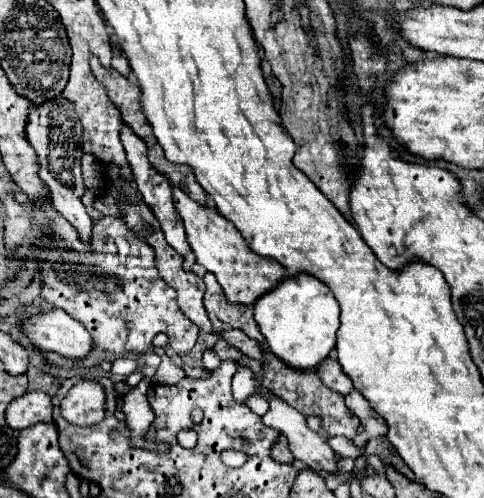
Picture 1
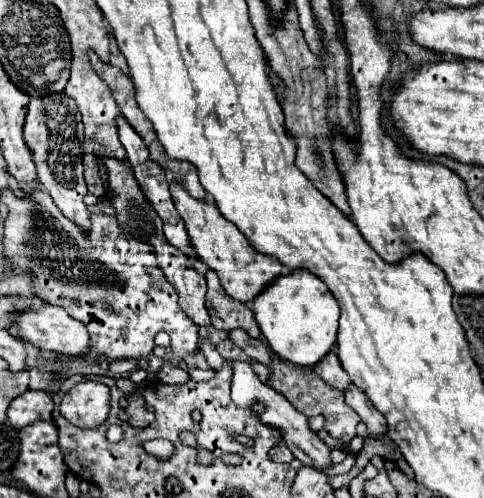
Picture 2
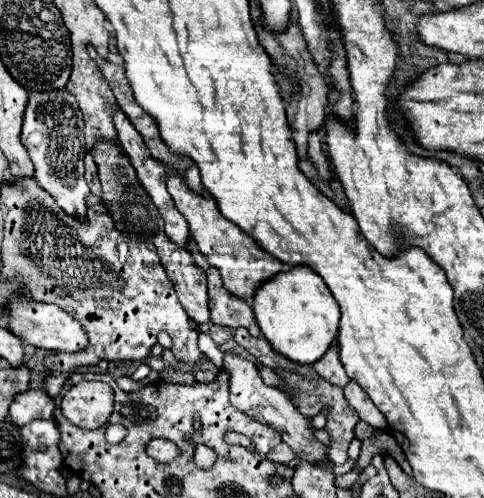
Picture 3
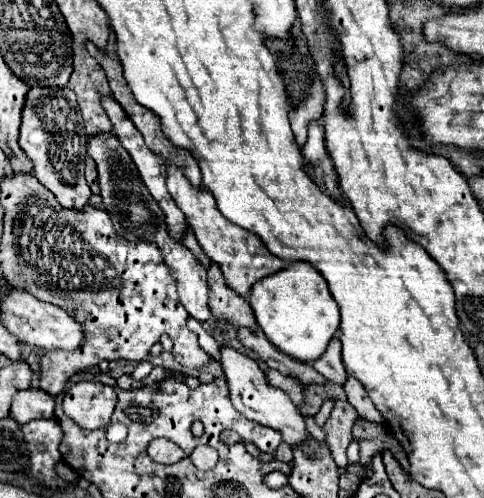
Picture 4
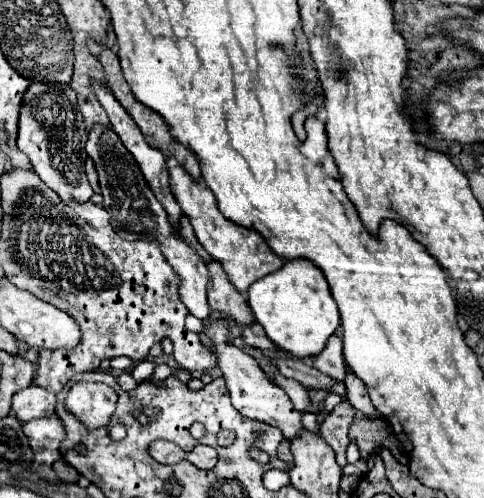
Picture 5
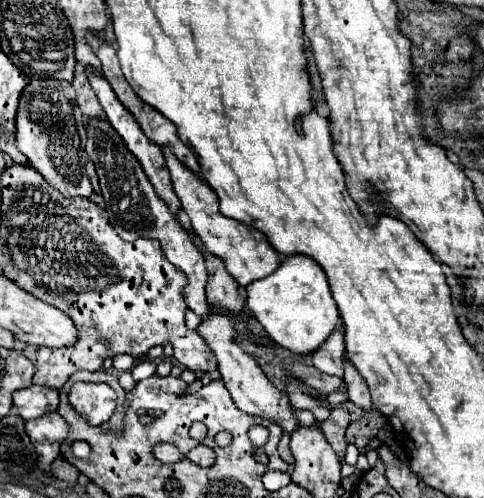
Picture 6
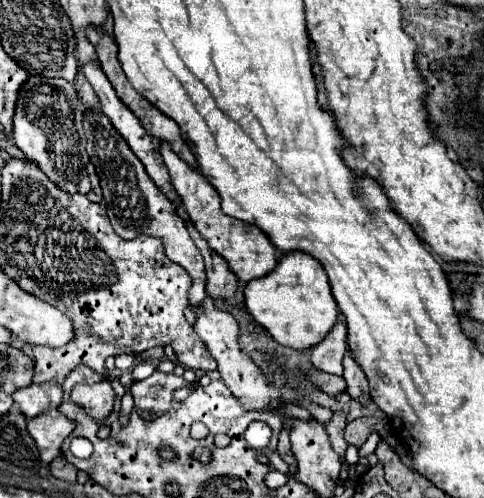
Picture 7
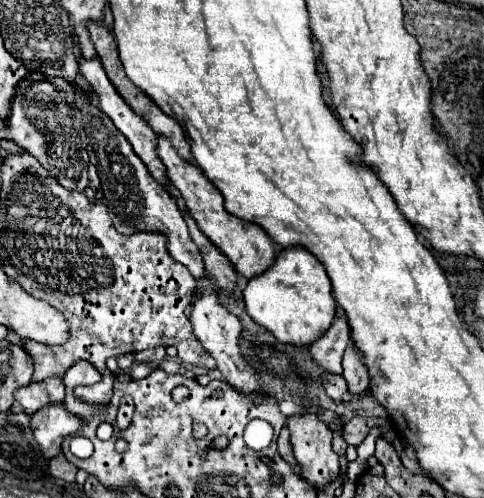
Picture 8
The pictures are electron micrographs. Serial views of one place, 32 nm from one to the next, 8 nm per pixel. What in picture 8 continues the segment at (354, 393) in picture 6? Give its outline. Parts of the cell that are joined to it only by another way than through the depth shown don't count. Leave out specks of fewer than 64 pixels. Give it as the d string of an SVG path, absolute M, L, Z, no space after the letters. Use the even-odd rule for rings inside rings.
M354 344L344 352L342 366L344 366L342 376L346 378L346 382L348 382L348 386L350 386L350 392L356 392L356 394L366 392L366 390L368 390L368 382L370 382L368 366L364 364L362 352L356 350Z

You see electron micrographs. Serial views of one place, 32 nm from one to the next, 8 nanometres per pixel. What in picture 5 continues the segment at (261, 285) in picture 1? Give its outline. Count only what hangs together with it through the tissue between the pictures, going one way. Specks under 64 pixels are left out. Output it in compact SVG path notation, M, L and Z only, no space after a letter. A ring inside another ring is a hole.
M172 156L166 158L166 164L168 164L168 172L170 172L170 190L176 196L176 200L180 202L182 212L190 218L190 224L194 226L198 242L204 246L204 250L214 260L218 260L224 266L228 278L232 280L232 284L236 286L238 292L246 292L252 282L272 274L274 270L278 270L284 264L284 258L276 256L270 250L270 246L266 244L262 234L258 234L252 228L240 226L220 214L216 196L210 188L198 184L176 160L172 160Z

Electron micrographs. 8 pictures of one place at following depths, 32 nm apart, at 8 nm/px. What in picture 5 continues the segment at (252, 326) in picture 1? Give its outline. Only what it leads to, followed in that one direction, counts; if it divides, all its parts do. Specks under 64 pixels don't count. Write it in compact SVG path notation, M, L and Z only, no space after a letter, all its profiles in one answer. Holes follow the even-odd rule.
M210 260L208 264L208 304L214 312L220 312L224 318L234 318L236 322L248 326L254 322L252 310L242 298L242 294L228 280L222 264L218 260Z

